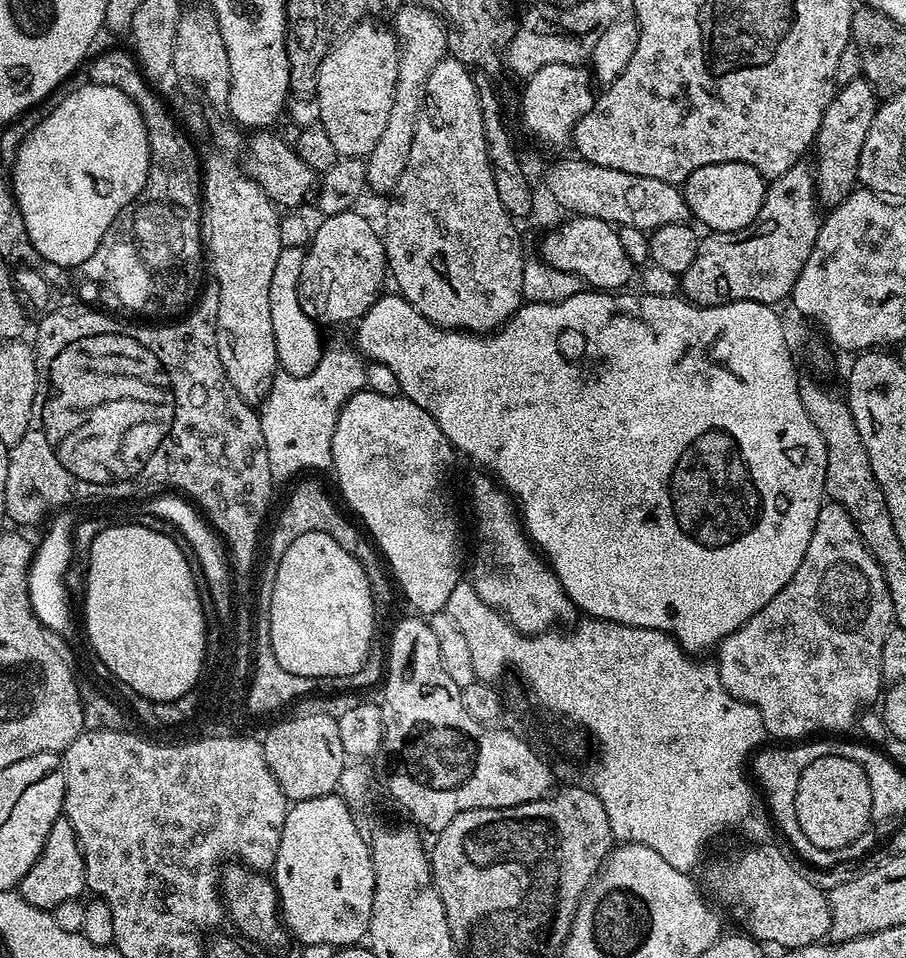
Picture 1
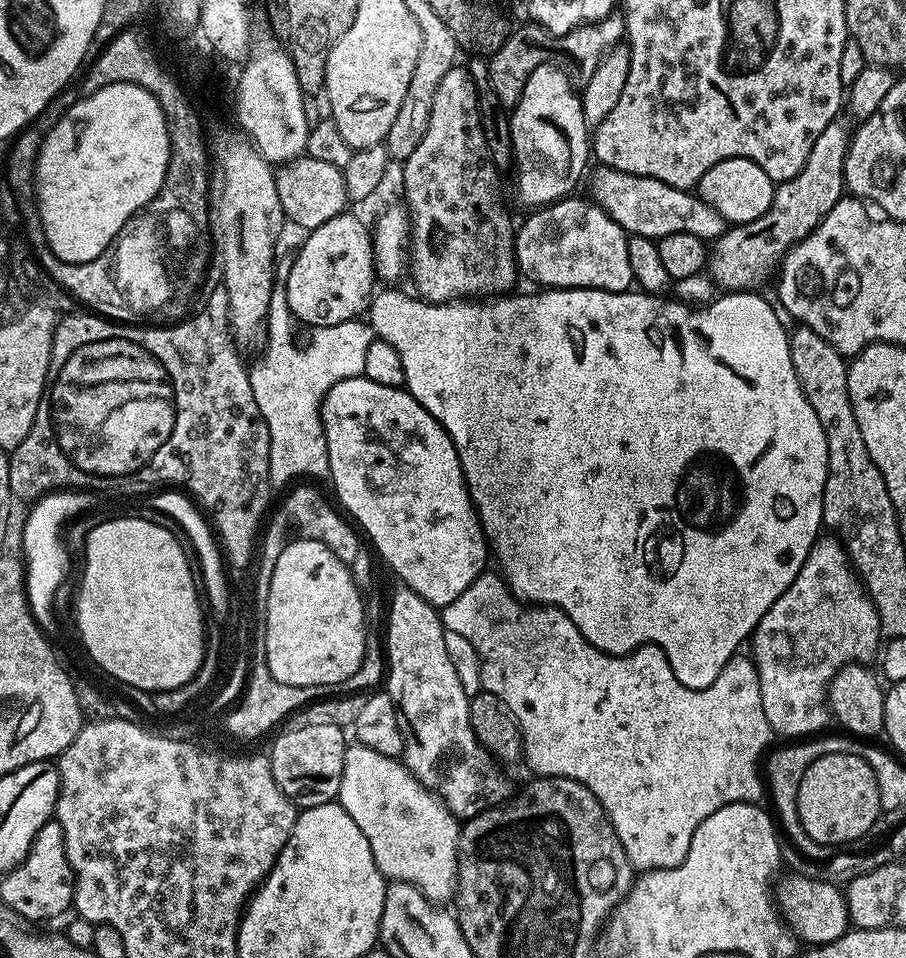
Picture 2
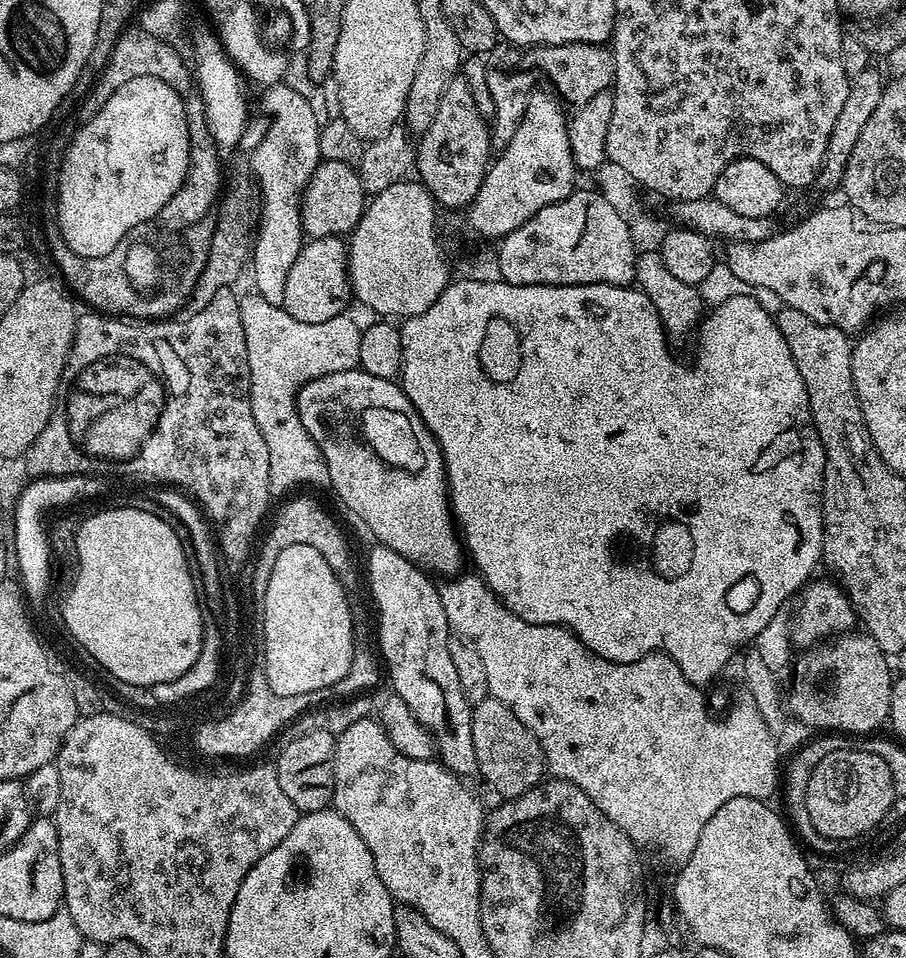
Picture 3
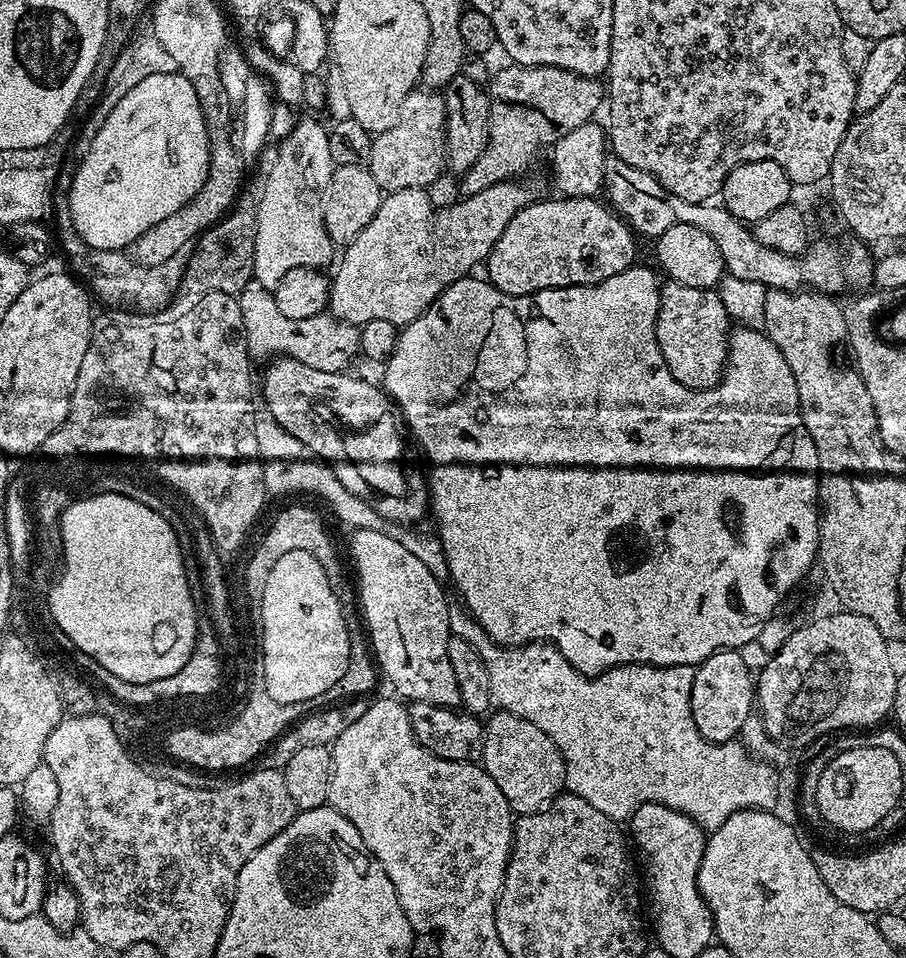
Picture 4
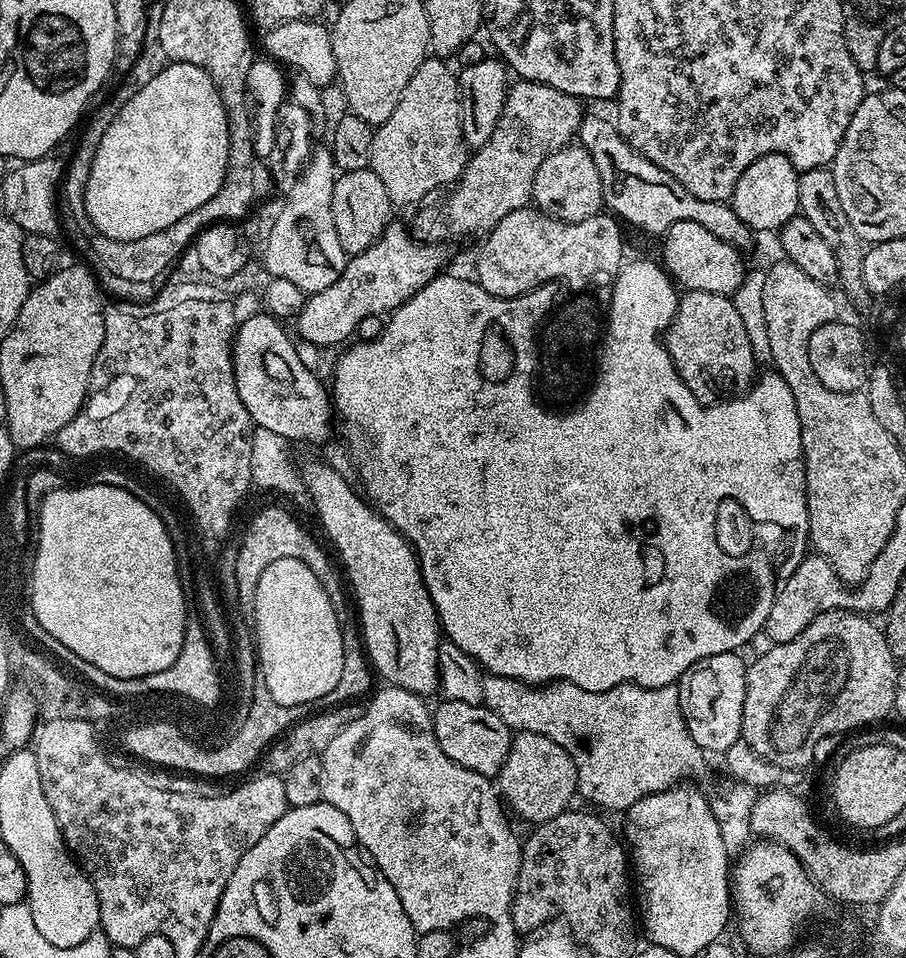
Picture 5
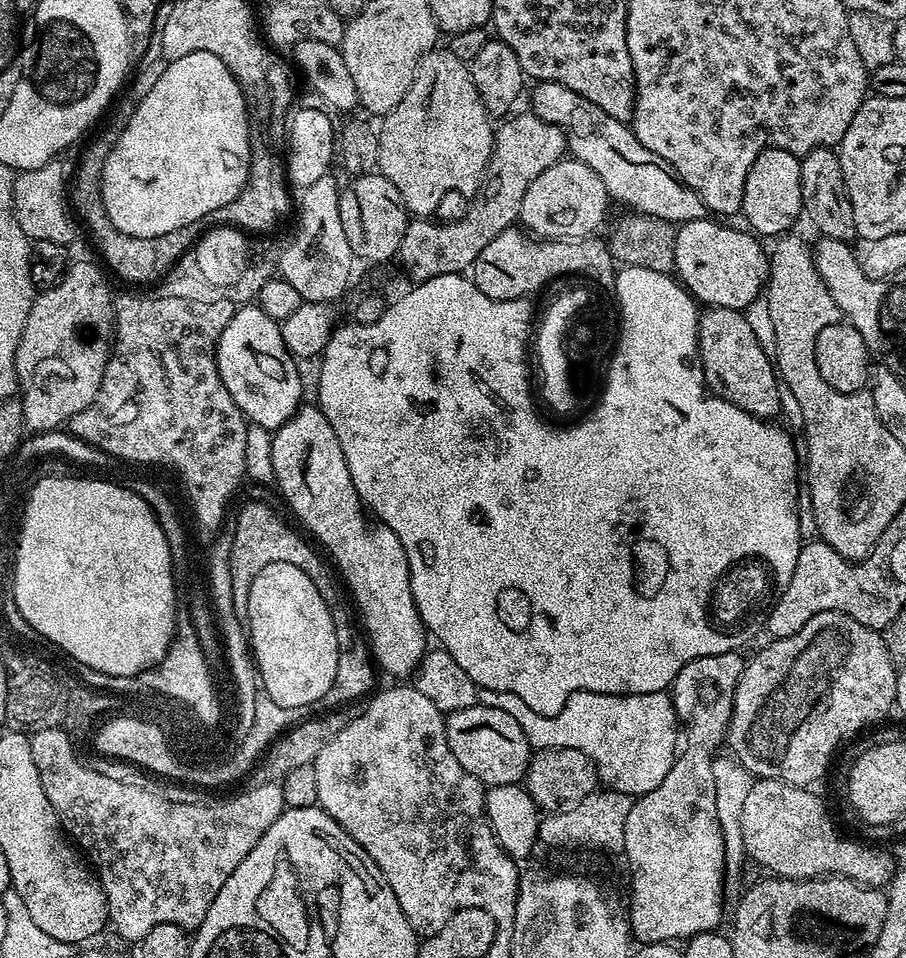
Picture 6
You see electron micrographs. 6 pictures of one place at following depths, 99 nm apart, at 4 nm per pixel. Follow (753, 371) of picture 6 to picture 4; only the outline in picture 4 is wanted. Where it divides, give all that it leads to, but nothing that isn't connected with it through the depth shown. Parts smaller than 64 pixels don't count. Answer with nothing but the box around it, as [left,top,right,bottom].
[656,282,730,389]

